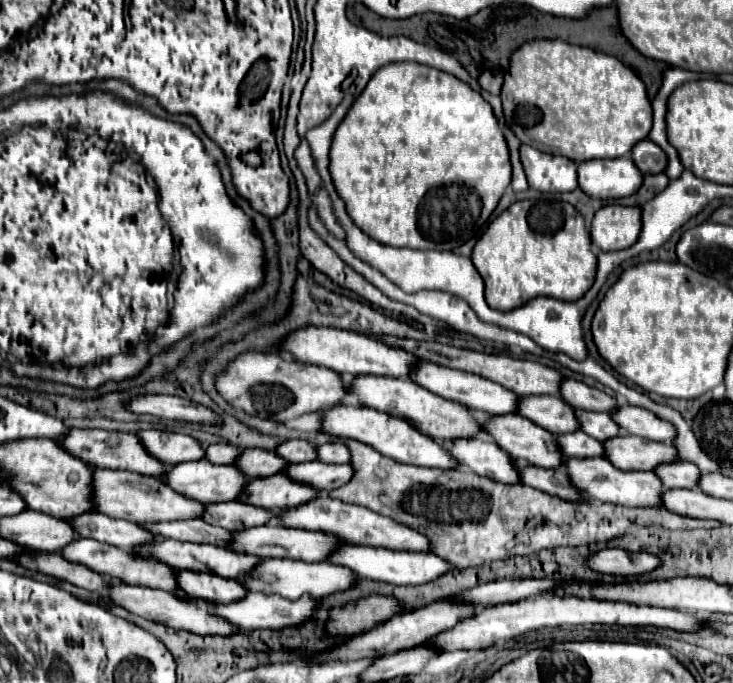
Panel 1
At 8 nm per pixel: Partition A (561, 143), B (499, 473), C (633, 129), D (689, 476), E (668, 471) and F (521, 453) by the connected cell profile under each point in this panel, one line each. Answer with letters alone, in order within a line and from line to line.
A C
B
D E
F

